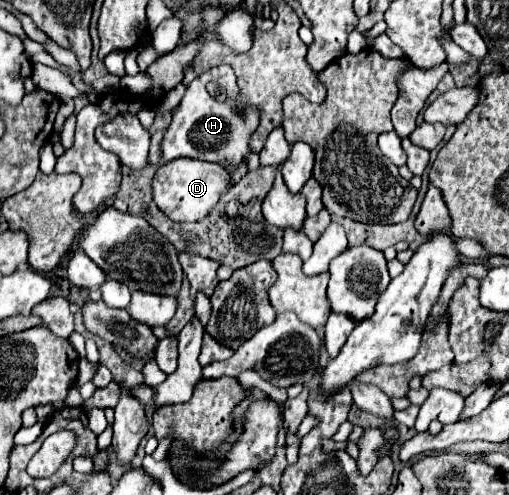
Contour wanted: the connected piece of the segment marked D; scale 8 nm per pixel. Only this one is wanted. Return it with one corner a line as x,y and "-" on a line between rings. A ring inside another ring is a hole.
175,158
157,168
153,178
153,198
157,206
175,222
199,222
211,214
211,208
229,190
229,172
221,164
211,164
195,158

